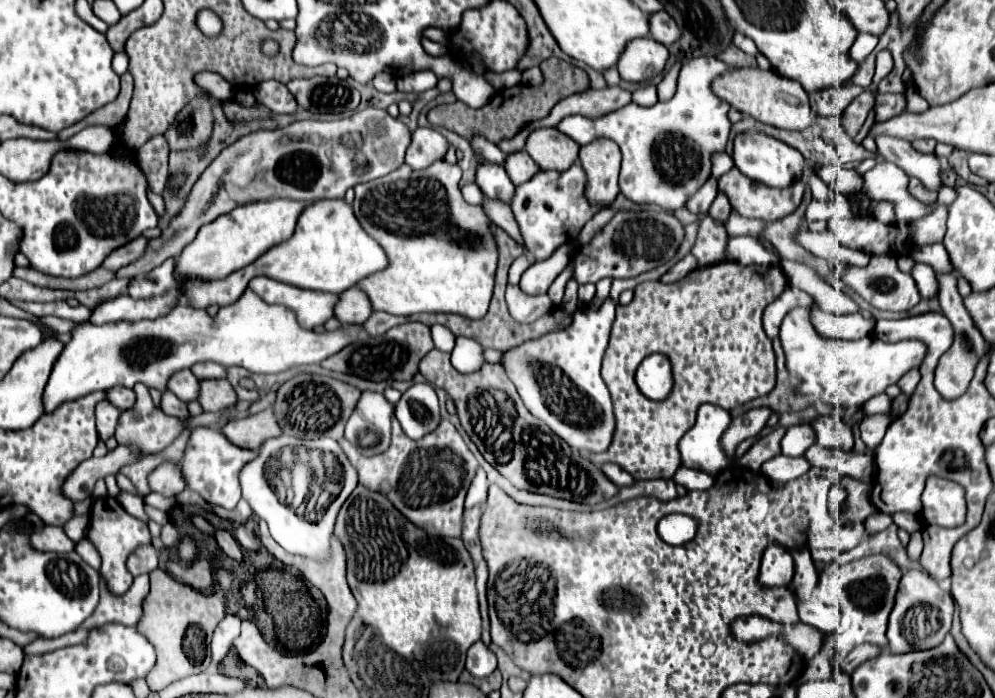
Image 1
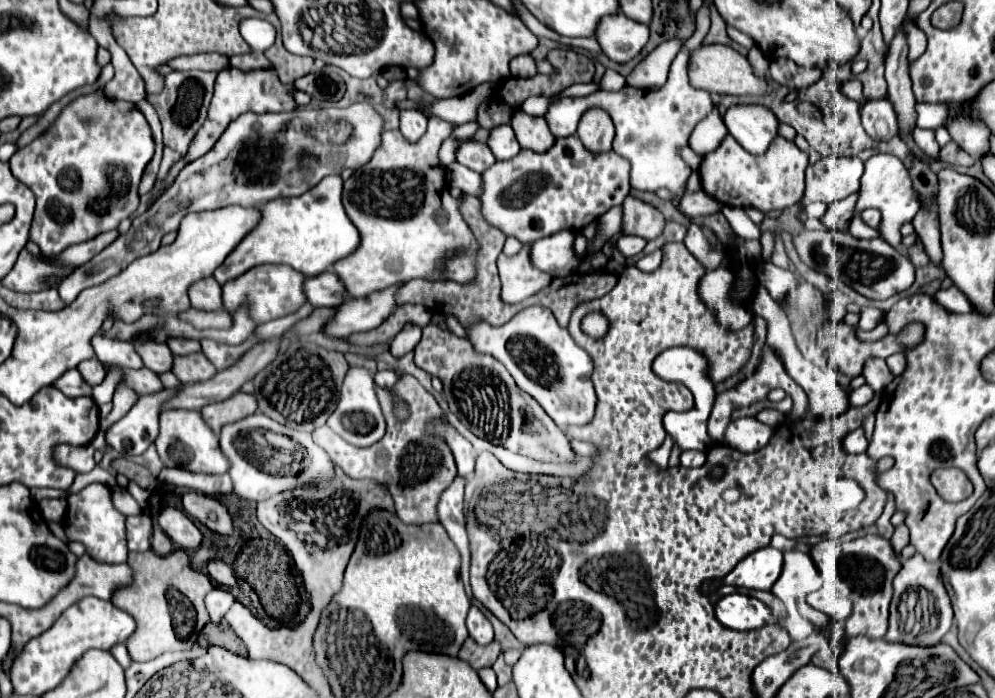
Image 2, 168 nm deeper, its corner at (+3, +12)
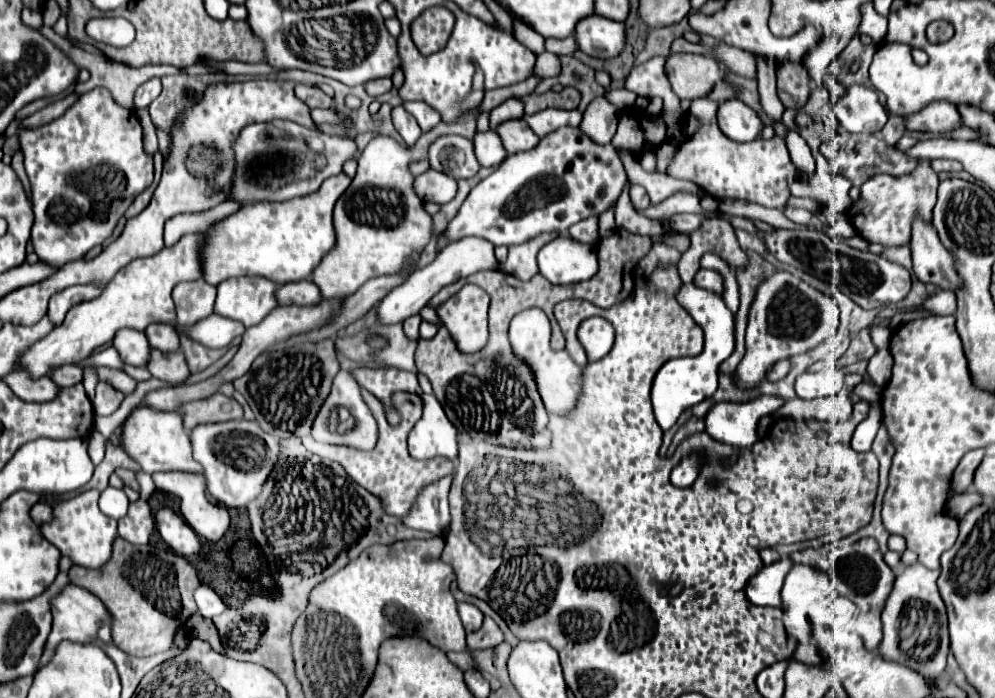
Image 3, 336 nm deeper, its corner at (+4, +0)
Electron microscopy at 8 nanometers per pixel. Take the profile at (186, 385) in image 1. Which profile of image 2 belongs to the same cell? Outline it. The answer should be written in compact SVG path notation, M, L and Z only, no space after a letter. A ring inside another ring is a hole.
M133 343L137 355L143 359L145 367L155 371L155 373L163 373L163 371L171 371L173 365L173 353L165 343Z

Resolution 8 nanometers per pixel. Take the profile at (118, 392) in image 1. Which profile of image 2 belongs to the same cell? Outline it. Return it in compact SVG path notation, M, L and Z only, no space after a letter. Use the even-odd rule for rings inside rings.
M87 359L83 363L79 363L77 371L83 375L83 379L87 379L87 383L91 385L99 385L105 379L105 371L99 359Z

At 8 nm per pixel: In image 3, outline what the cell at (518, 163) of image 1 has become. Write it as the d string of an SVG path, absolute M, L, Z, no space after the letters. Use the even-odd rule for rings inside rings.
M494 131L476 133L474 151L476 151L476 157L478 157L482 167L496 167L508 157L500 135L494 133Z

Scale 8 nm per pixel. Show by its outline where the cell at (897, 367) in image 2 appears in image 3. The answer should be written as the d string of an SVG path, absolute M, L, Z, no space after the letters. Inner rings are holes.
M888 349L876 351L876 355L868 361L868 375L874 381L874 385L884 387L890 381L892 375L892 355Z

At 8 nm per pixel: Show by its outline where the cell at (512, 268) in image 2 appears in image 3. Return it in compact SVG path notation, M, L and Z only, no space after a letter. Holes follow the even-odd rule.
M538 235L538 239L532 239L530 243L508 247L508 259L506 263L500 263L500 271L520 281L530 281L534 275L538 275L536 255L550 239L552 235Z

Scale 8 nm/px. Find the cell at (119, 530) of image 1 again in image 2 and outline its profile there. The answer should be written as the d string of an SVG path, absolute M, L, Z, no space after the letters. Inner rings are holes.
M91 483L83 491L67 497L69 509L61 523L65 537L69 541L79 541L85 545L87 555L99 563L125 563L127 561L127 541L125 515L121 515L111 503L111 489L103 483Z

